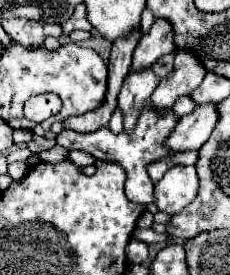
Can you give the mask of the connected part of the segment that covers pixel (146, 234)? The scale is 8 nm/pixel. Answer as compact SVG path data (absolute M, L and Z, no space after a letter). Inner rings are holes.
M135 229L135 233L133 233L133 237L137 237L137 239L141 239L141 241L145 241L145 243L161 243L161 241L165 241L169 235L167 233L155 233L153 229Z

